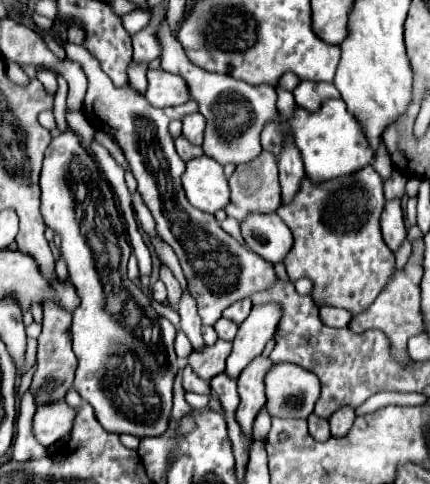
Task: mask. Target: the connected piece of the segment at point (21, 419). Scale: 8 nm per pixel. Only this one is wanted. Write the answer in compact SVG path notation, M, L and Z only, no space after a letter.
M27 391L21 399L19 417L17 417L17 435L13 443L13 461L29 461L29 459L43 459L47 457L47 451L43 445L39 445L31 431L31 415L35 413L35 399Z

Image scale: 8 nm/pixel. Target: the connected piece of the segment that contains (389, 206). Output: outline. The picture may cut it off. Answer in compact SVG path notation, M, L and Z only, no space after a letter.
M391 199L391 201L385 203L383 215L381 215L381 231L383 231L383 239L389 245L389 249L397 251L399 245L401 245L401 241L407 235L399 199Z

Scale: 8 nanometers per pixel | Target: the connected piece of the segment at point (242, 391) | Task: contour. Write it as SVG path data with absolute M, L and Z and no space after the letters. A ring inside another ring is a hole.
M255 357L239 375L239 397L241 403L237 407L235 419L241 425L243 433L251 437L251 425L259 409L265 405L265 375L271 369L269 357Z

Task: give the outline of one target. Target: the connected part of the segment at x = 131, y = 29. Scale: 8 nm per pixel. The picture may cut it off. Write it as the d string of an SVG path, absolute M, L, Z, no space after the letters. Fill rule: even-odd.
M137 9L137 11L131 11L131 13L123 15L123 27L127 29L127 33L133 35L135 31L143 29L147 25L147 15L151 15L151 9L147 9L147 11Z

